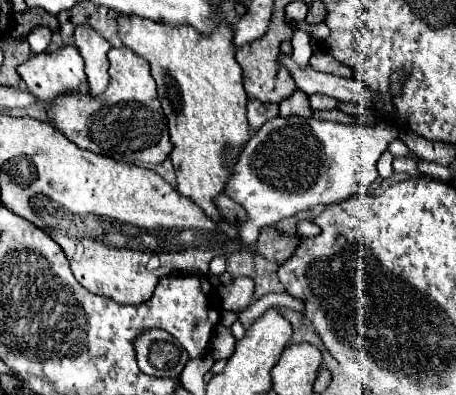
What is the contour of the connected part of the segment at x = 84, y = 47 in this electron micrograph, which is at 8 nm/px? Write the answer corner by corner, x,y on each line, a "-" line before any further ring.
79,25
79,29
75,29
75,45
85,59
85,73
89,79
91,95
103,93
109,83
107,51
111,49
111,43
99,37
99,33
95,33
95,29
89,25

